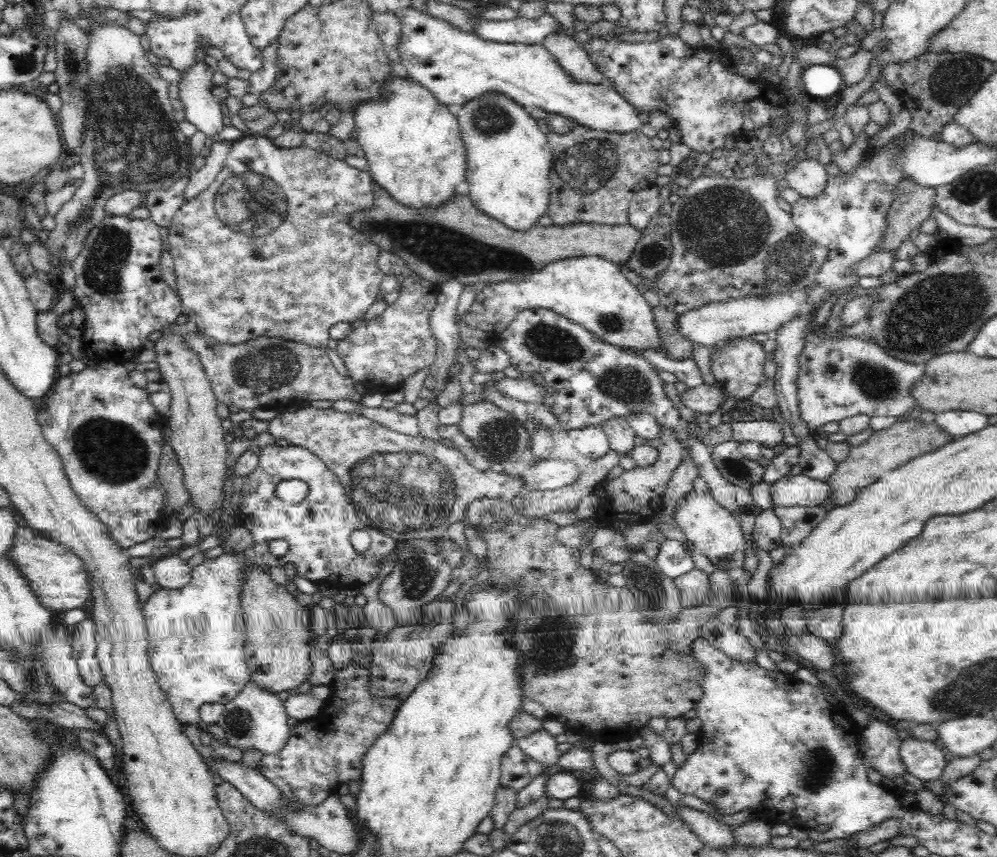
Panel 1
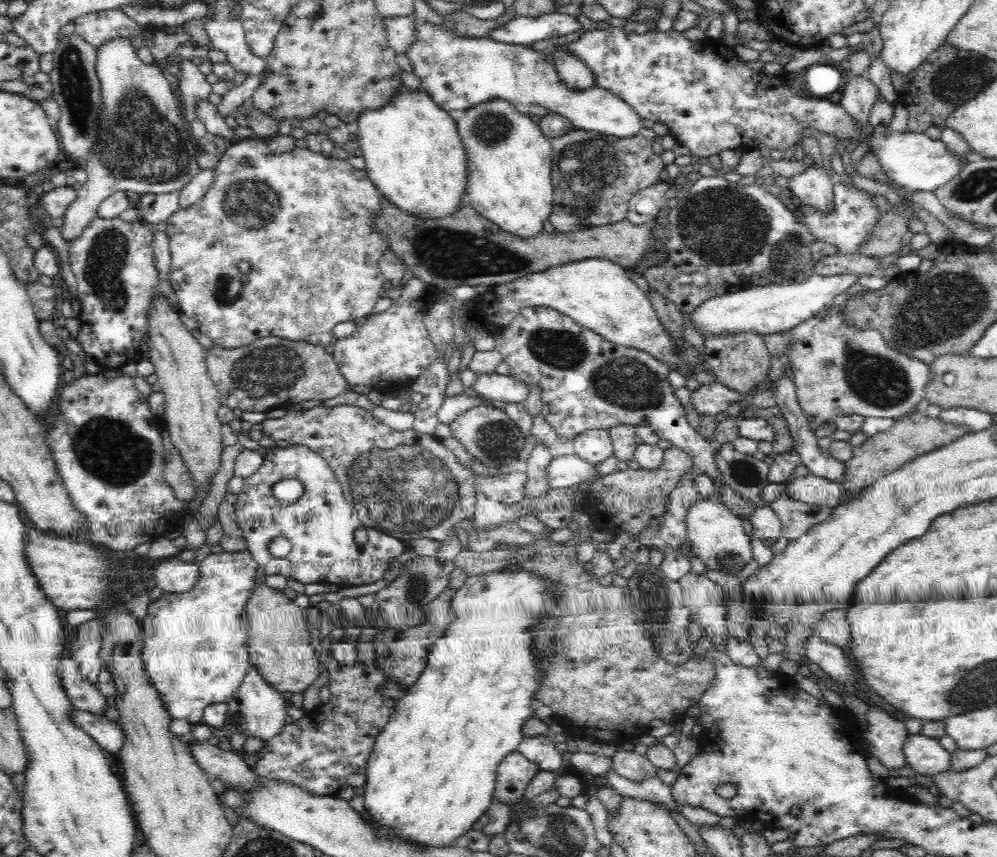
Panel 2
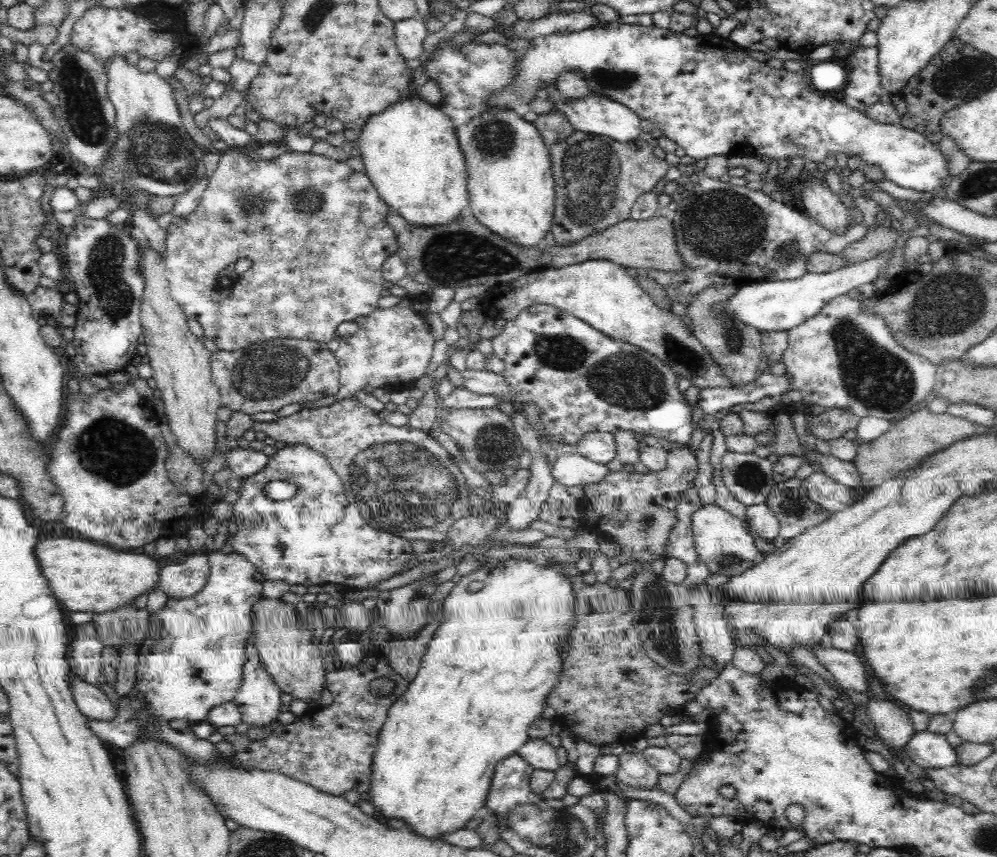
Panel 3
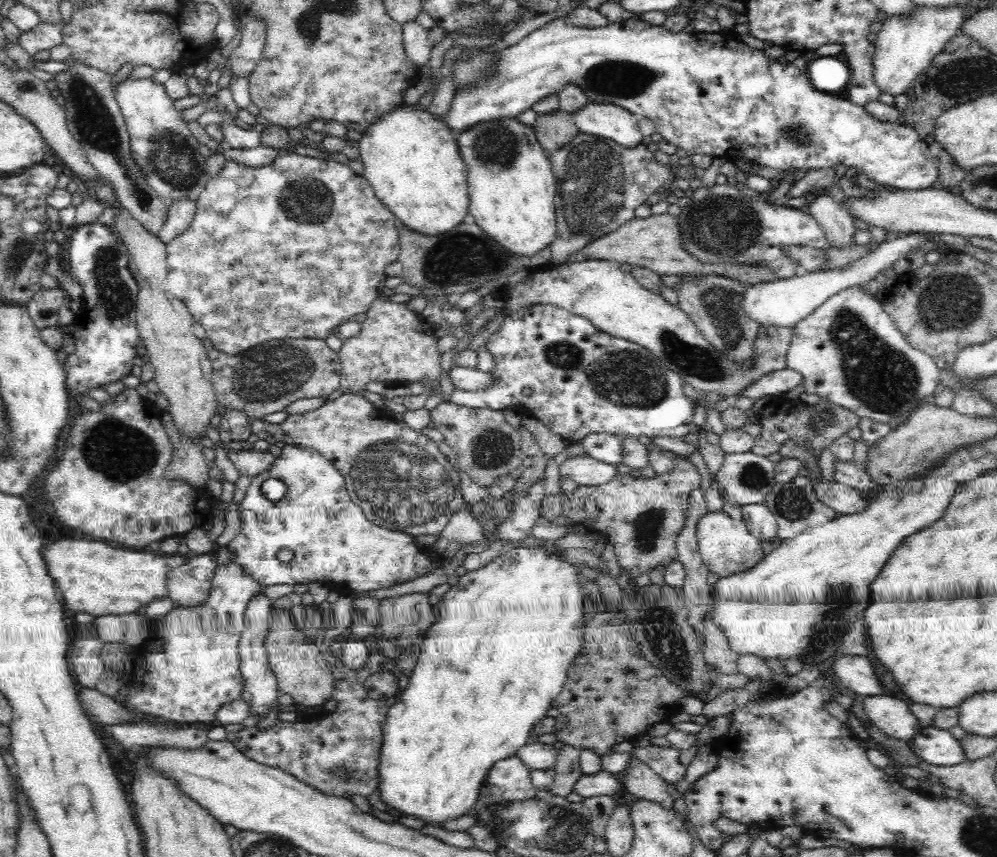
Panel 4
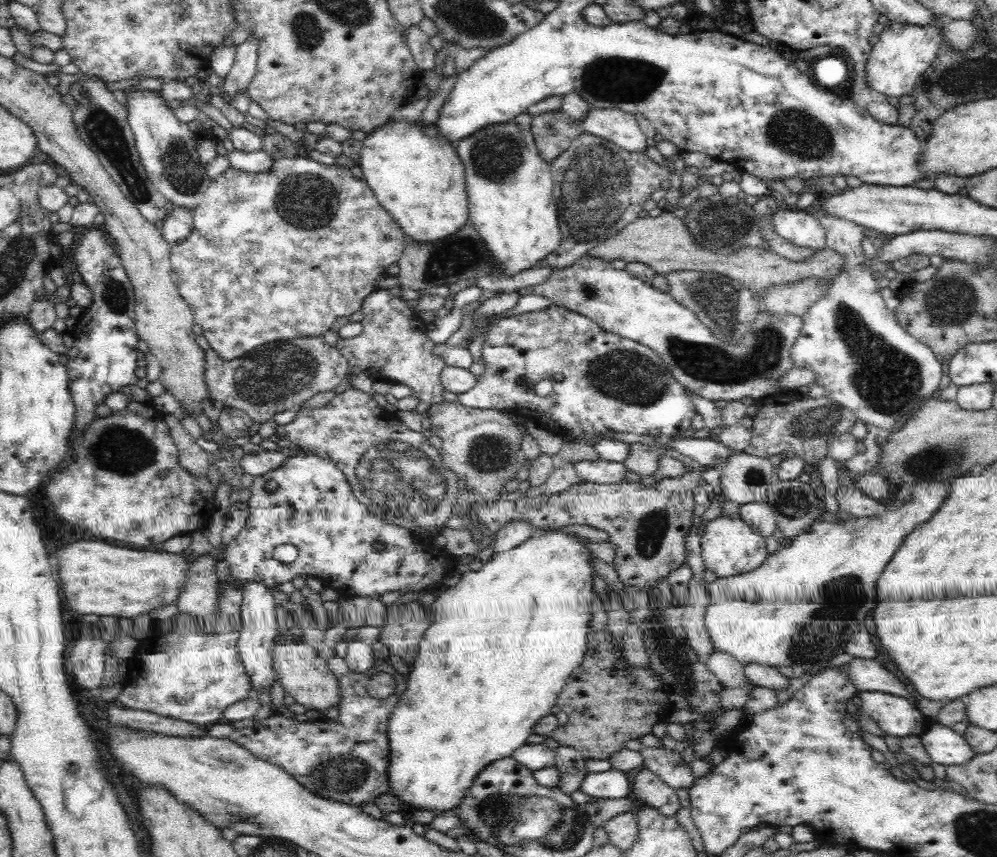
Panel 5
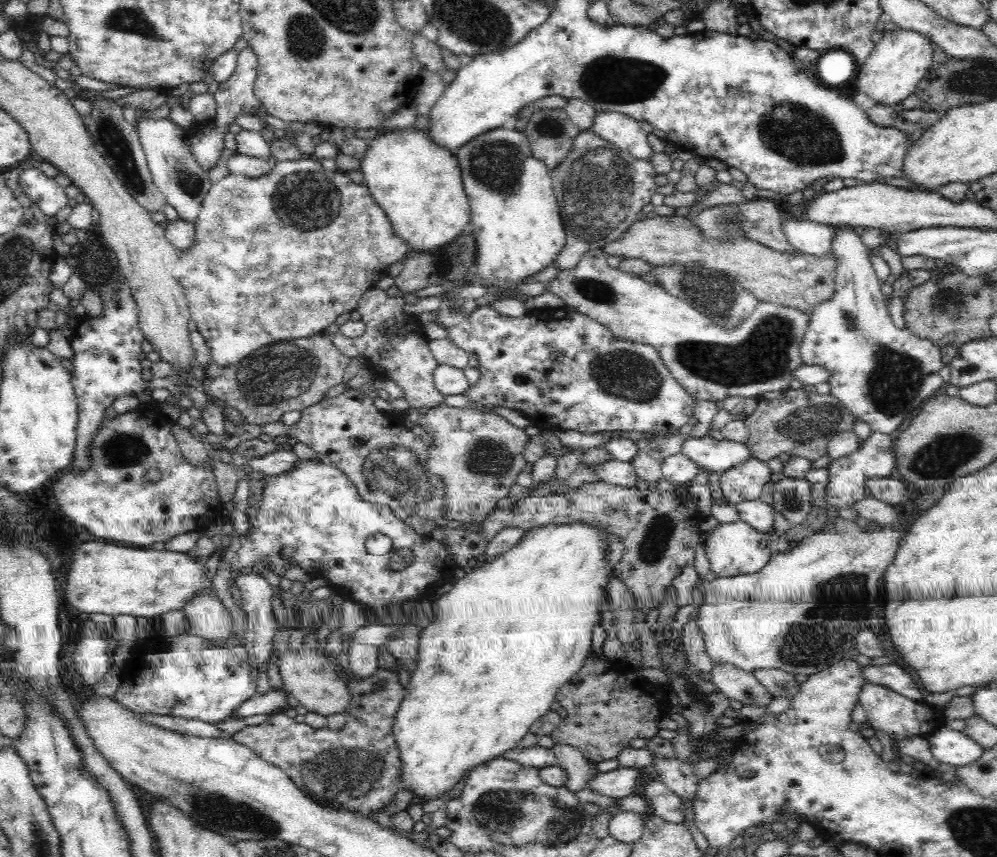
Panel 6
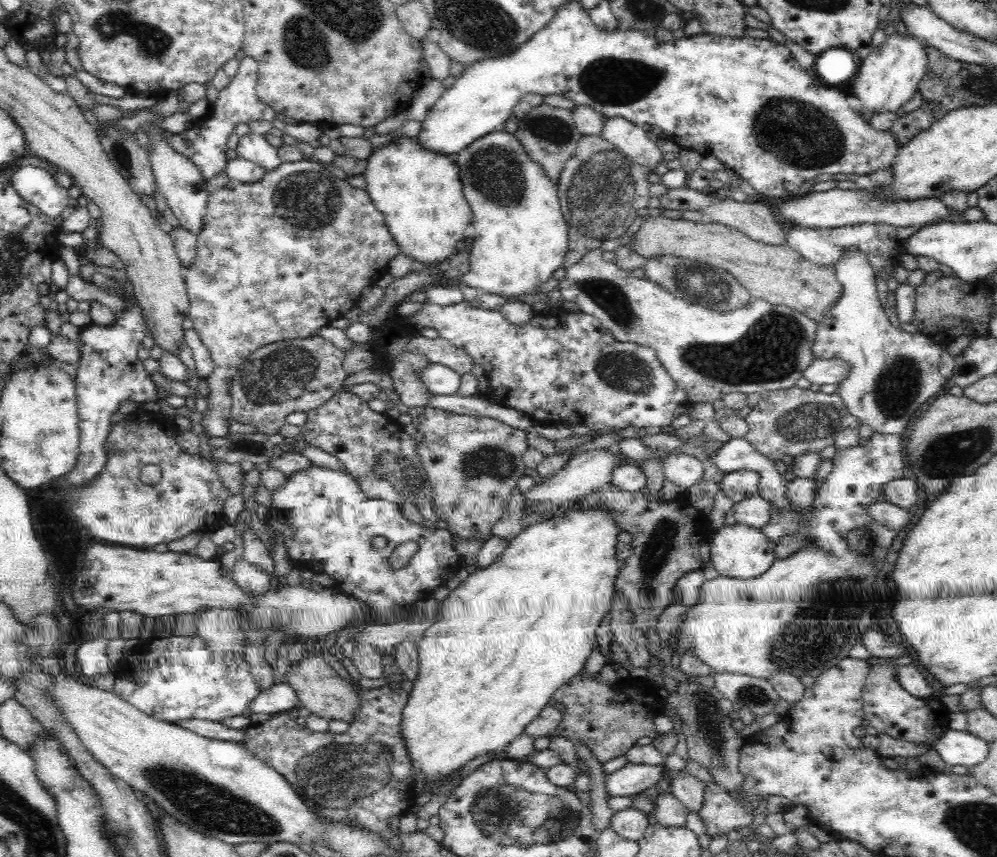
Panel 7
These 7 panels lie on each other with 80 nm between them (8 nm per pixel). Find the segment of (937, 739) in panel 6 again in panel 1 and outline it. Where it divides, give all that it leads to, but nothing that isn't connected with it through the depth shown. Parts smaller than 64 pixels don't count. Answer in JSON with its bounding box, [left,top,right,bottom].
[899,737,947,783]

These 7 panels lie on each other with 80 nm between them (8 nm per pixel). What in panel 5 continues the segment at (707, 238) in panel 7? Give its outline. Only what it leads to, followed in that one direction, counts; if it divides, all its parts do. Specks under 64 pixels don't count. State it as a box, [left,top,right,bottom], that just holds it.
[585,210,845,296]

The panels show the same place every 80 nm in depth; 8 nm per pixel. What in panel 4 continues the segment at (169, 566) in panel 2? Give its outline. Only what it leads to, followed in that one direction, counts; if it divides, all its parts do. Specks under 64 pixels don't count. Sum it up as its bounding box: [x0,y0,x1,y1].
[167,553,216,606]

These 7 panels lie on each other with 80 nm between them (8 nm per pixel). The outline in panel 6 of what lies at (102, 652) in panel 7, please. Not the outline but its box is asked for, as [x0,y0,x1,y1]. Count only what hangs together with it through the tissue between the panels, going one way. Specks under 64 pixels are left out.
[74,638,109,686]

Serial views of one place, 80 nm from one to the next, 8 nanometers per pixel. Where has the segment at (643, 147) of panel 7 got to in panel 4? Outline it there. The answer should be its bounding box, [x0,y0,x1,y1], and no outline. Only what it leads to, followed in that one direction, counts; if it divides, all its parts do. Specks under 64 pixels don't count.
[570,102,642,148]

